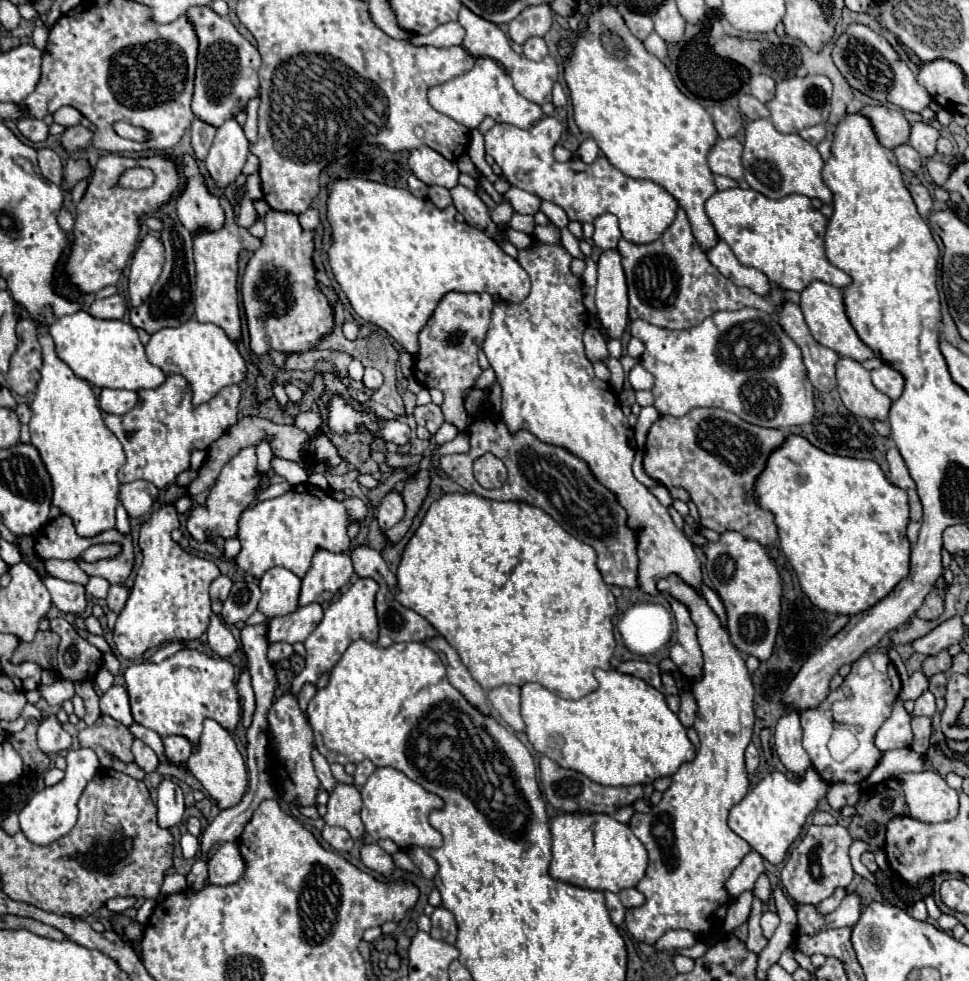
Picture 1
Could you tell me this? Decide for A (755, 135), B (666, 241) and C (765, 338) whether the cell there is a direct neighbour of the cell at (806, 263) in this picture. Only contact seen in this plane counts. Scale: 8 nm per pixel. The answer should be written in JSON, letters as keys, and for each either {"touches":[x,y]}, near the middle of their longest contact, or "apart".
{"A":{"touches":[779,198]},"B":{"touches":[778,286]},"C":"apart"}

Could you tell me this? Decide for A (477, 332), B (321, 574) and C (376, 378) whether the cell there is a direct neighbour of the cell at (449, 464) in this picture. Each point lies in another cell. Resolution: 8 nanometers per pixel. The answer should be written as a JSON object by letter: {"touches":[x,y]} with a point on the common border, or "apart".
{"A":{"touches":[470,425]},"B":"apart","C":"apart"}

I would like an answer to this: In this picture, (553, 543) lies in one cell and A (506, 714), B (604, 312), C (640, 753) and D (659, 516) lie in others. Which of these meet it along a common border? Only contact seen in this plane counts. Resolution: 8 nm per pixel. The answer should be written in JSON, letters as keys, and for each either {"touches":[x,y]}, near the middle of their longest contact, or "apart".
{"A":{"touches":[502,685]},"B":"apart","C":{"touches":[567,698]},"D":"apart"}

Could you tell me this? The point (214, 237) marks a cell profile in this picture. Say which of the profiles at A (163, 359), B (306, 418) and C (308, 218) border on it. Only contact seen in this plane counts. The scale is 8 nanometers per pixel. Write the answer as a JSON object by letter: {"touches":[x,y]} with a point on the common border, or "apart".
{"A":{"touches":[218,326]},"B":"apart","C":"apart"}

